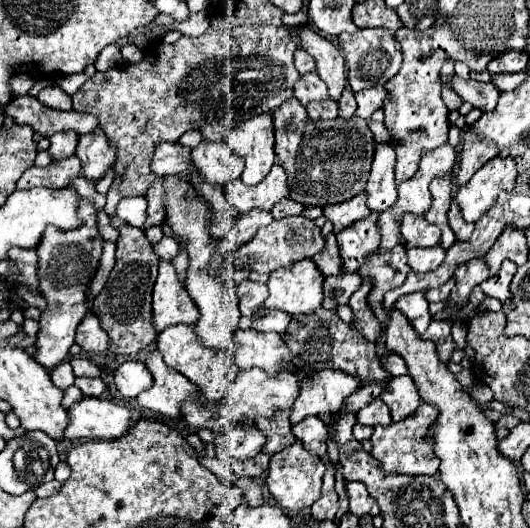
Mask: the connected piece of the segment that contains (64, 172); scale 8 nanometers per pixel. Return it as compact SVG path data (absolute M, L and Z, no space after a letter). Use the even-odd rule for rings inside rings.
M68 157L62 161L54 161L48 167L30 167L24 171L24 175L18 179L18 189L32 189L32 187L50 187L60 189L70 185L74 177L80 175L82 163L76 157Z

